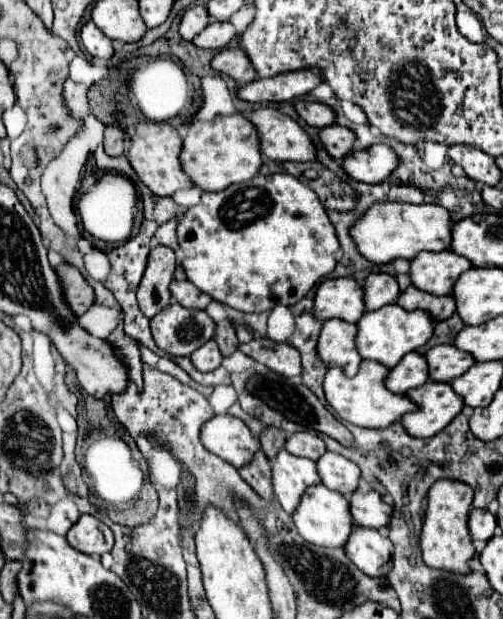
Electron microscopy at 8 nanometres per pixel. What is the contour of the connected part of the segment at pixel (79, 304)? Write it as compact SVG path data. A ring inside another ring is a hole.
M60 264L60 266L56 266L56 272L62 280L66 302L70 304L70 308L76 316L82 316L96 300L92 286L84 280L84 276L72 264Z

